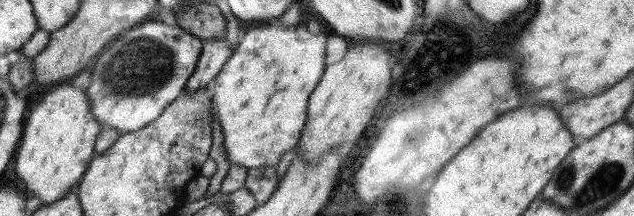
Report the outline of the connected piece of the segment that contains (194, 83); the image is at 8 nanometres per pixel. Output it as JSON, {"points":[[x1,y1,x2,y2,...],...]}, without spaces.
{"points":[[225,37,219,40,209,40,202,44,203,49,199,61,195,71,187,80,184,92,197,91,212,84,213,79,221,71,233,51]]}

